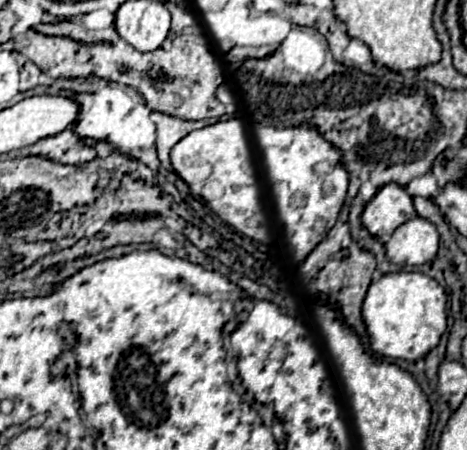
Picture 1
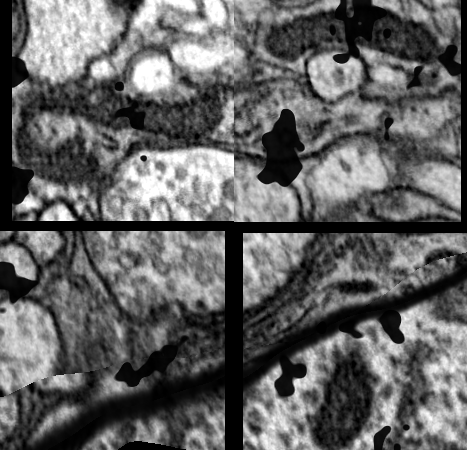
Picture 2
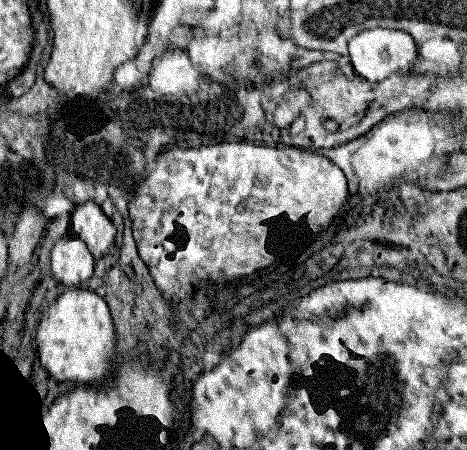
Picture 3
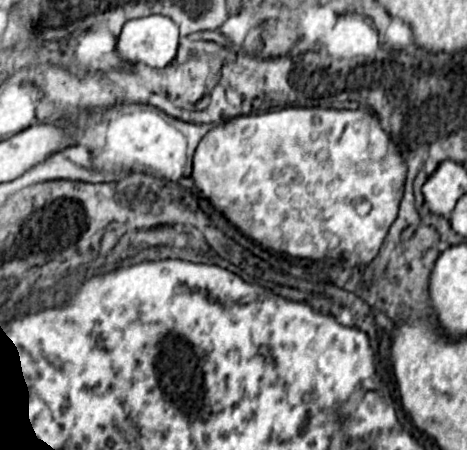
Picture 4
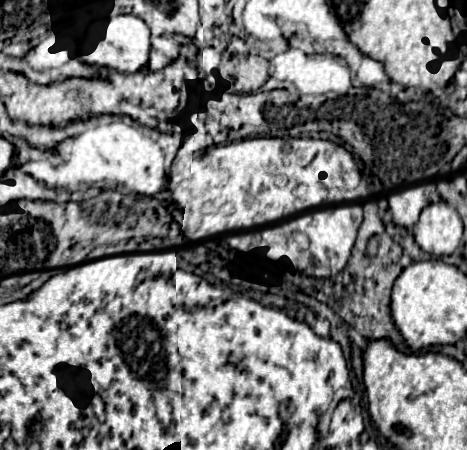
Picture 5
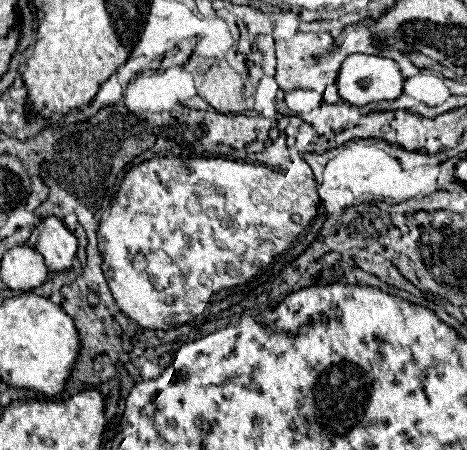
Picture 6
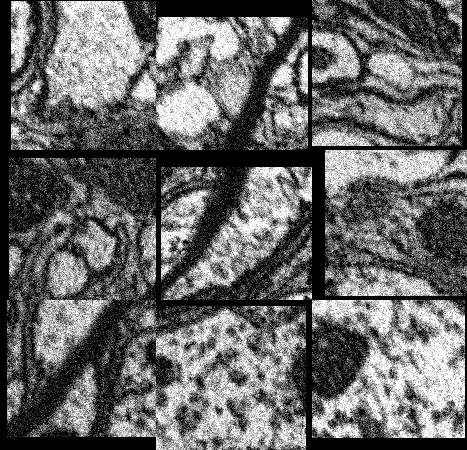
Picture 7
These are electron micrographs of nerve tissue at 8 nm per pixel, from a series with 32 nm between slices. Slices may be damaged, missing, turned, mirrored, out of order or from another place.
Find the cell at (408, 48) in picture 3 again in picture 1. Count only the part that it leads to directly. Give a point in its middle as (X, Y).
(144, 24)

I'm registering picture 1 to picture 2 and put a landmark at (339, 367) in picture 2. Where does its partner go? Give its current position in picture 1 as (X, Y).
(146, 348)

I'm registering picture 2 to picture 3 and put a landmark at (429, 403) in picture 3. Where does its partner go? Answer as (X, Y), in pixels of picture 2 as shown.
(400, 402)

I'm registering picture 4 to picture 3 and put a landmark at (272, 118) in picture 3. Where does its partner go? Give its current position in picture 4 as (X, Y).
(257, 88)

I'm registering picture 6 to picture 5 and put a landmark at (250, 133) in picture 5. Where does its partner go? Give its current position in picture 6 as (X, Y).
(222, 151)

